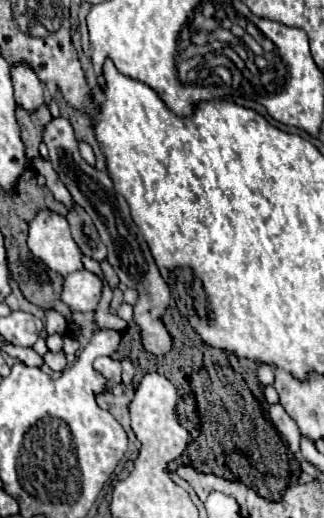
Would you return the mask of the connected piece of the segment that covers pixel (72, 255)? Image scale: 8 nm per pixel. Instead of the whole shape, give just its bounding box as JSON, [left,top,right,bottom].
[27,208,83,276]

